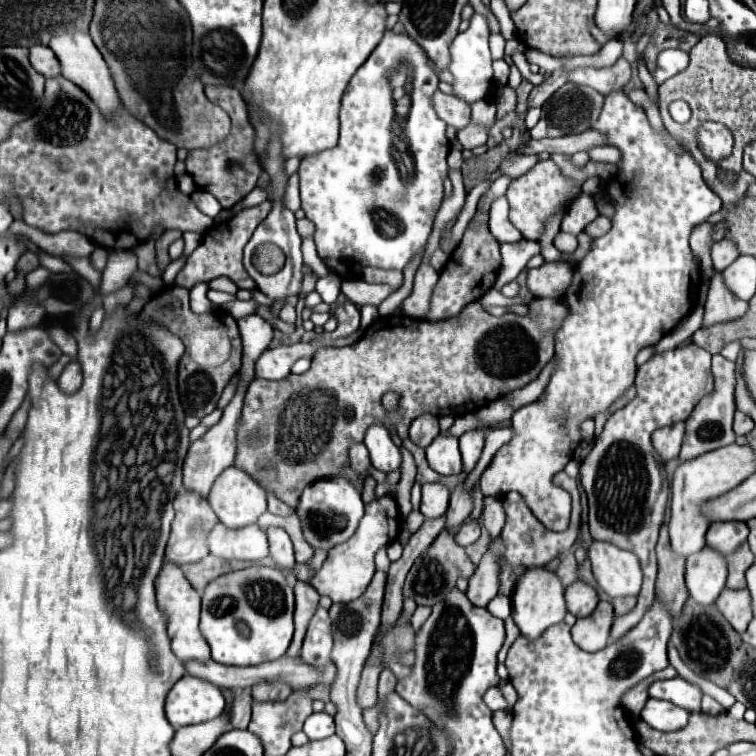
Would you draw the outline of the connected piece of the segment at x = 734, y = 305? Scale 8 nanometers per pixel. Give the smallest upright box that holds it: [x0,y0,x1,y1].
[704,270,748,324]

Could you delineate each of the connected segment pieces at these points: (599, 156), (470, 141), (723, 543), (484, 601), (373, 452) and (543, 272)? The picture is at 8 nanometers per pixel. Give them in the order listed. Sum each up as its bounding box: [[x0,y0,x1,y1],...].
[[588,146,620,164],[458,122,488,150],[706,522,748,556],[466,550,500,606],[364,422,402,472],[528,262,572,298]]

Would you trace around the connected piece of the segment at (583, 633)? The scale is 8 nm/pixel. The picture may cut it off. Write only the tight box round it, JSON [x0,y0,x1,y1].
[572,602,614,652]

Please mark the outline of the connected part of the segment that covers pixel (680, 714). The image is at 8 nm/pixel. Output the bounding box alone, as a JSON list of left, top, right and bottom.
[642,698,688,732]

